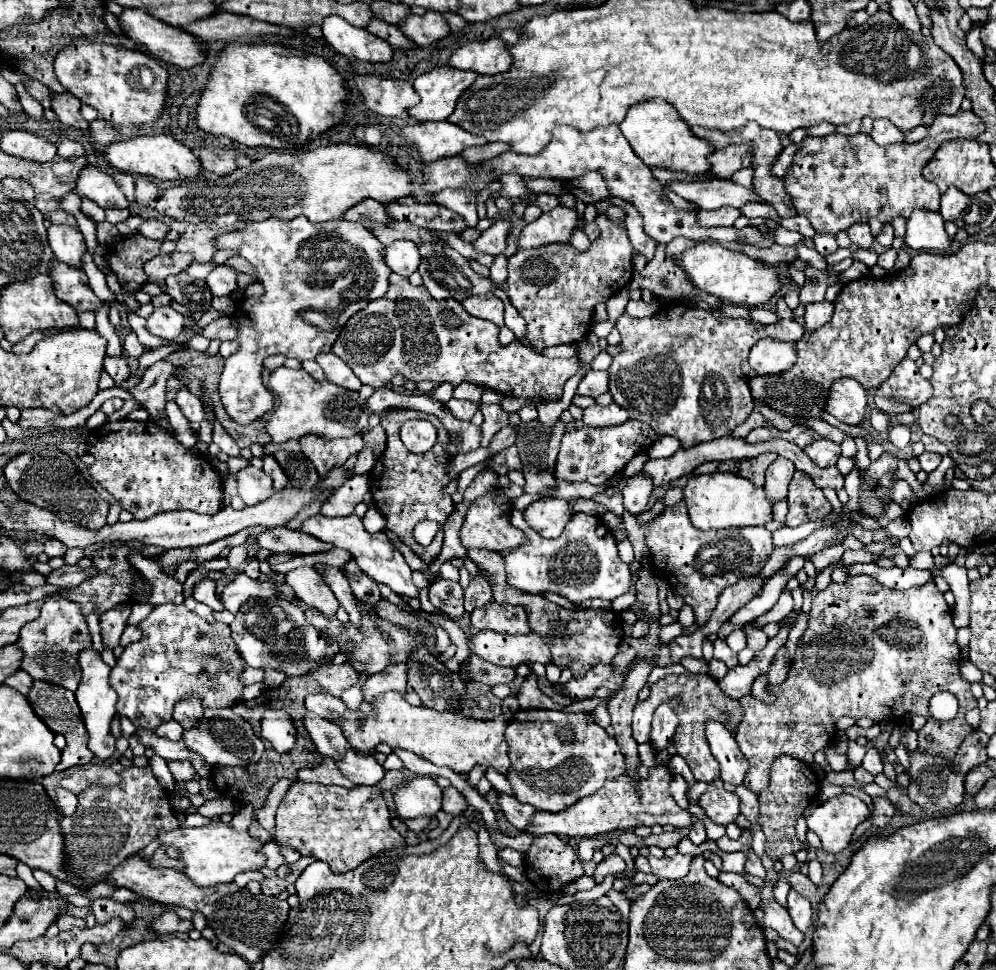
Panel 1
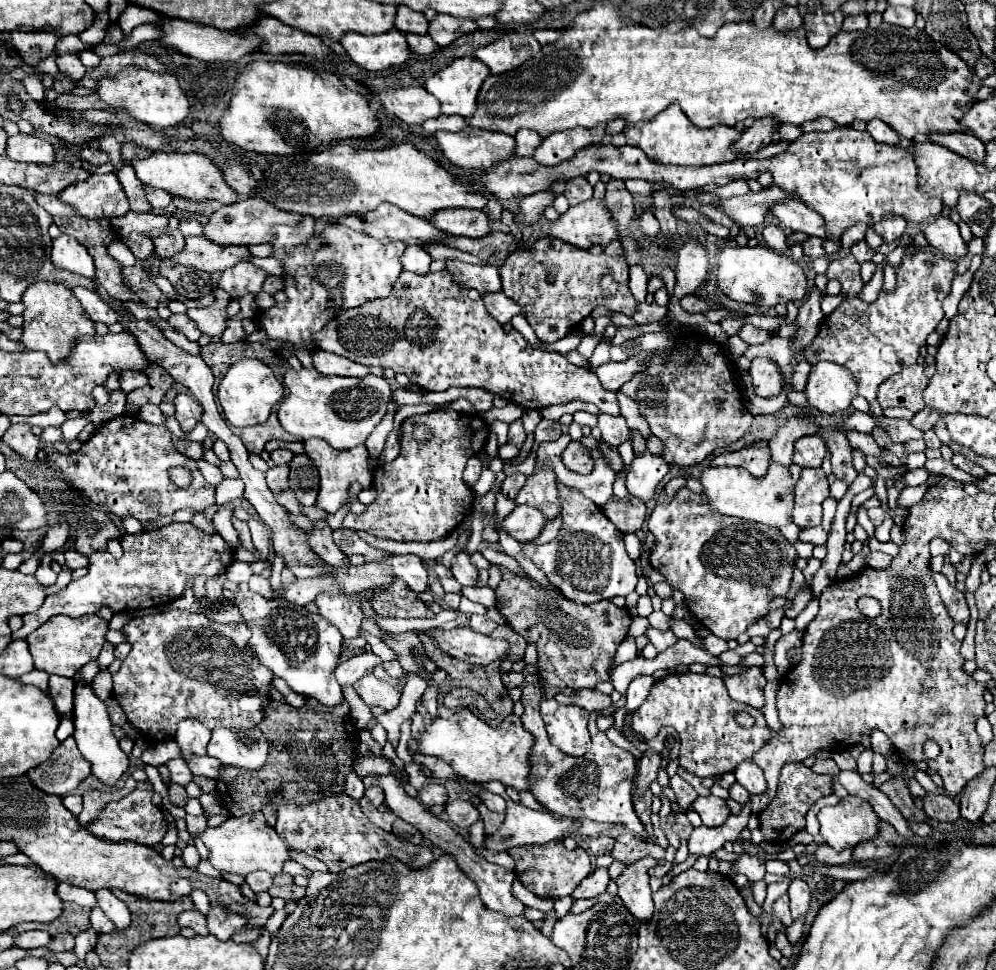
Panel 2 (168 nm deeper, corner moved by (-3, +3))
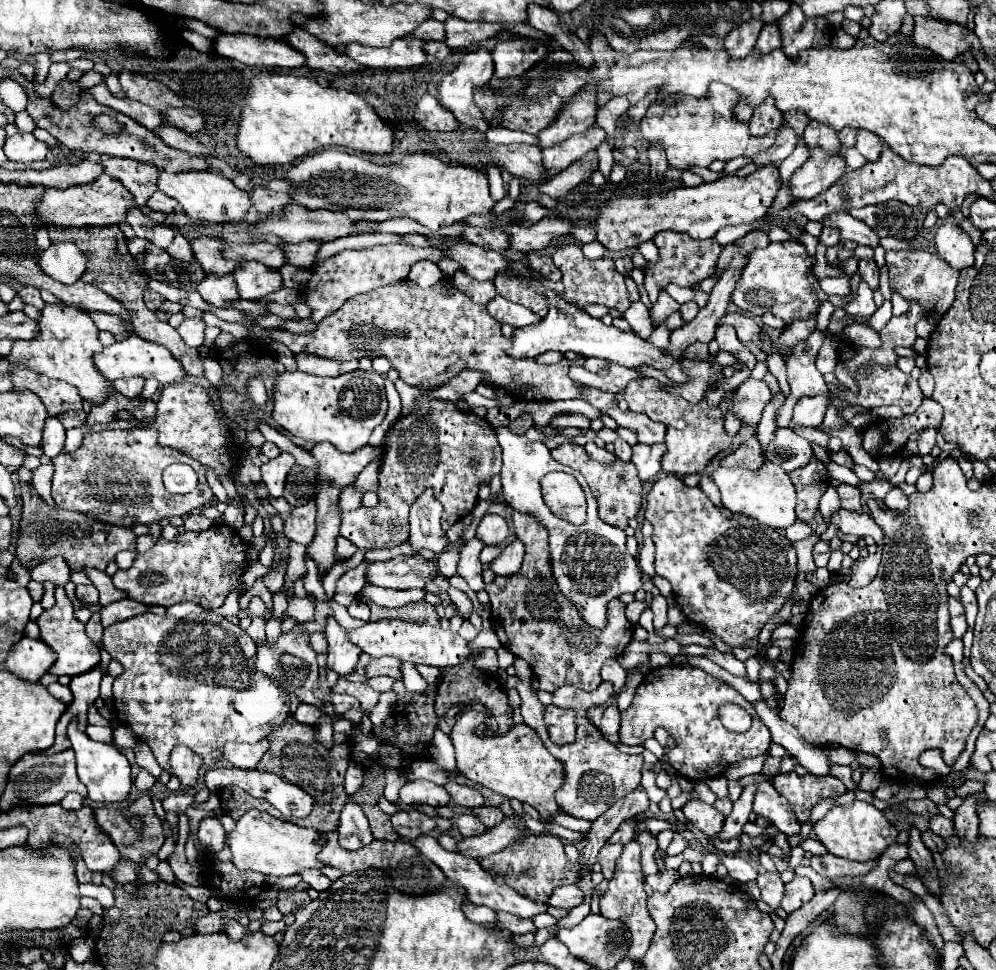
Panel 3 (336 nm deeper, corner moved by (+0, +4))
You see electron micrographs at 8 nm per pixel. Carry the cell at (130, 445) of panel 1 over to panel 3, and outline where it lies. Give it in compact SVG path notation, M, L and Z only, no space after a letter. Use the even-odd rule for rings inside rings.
M154 427L132 429L104 429L86 435L80 449L58 453L52 459L52 497L60 509L90 513L92 517L120 527L148 525L152 521L186 515L214 503L214 493L206 483L204 467L178 449L158 445L158 431ZM170 463L188 463L198 475L198 487L186 495L172 495L162 485L162 471Z

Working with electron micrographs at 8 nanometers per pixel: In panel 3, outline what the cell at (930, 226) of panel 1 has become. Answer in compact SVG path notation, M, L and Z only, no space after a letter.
M952 223L940 225L934 233L934 243L936 243L938 255L946 263L956 267L958 271L972 265L974 245L972 245L970 237L958 225L952 225Z

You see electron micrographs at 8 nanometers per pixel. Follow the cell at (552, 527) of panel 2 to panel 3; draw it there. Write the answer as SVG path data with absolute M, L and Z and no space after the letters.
M514 539L512 543L508 543L502 553L490 563L490 569L496 575L514 575L516 571L520 571L524 559L524 543Z

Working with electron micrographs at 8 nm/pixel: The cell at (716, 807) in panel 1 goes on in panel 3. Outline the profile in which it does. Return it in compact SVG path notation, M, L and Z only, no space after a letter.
M688 801L682 807L682 811L708 837L714 837L716 833L722 831L724 815L720 811L716 811L714 805L708 805L708 803L702 803L702 801Z

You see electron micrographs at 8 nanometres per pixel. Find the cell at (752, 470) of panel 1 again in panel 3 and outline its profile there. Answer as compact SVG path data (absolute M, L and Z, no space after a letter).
M756 437L746 439L734 453L728 453L720 461L722 467L746 467L758 469L762 465L762 447Z

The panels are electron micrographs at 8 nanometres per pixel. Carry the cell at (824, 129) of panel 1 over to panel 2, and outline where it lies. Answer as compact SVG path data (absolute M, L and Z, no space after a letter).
M781 124L780 126L780 139L779 141L793 142L801 136L801 128L792 124Z

